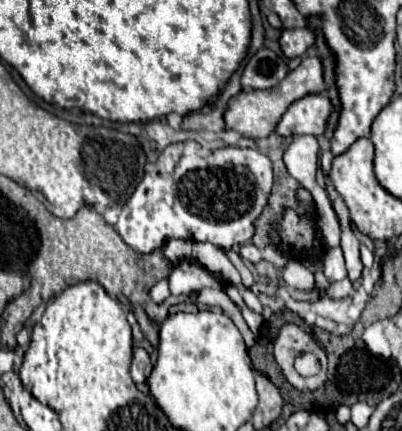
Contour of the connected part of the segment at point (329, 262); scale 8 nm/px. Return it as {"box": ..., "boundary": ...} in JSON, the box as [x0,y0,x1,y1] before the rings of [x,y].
{"box":[323,249,347,281],"boundary":[[[327,249],[323,273],[325,273],[327,281],[341,281],[347,277],[347,267],[345,267],[345,259],[343,259],[341,249]]]}

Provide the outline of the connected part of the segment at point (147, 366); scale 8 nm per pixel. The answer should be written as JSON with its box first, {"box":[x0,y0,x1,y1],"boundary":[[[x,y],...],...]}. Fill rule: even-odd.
{"box":[131,349,153,383],"boundary":[[[145,349],[133,351],[133,363],[131,363],[131,377],[135,383],[145,383],[149,379],[149,373],[153,371],[151,359]]]}

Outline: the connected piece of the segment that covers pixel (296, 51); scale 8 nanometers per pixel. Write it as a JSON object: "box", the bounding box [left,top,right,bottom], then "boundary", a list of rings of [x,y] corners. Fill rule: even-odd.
{"box":[279,27,315,57],"boundary":[[[309,27],[303,29],[283,29],[279,39],[285,57],[301,57],[307,53],[307,49],[315,43],[315,31]]]}

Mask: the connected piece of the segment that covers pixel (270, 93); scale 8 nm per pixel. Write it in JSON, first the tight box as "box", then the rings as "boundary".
{"box":[225,57,327,137],"boundary":[[[305,57],[303,63],[293,69],[277,87],[267,89],[267,91],[241,91],[237,97],[233,97],[229,101],[229,111],[225,113],[225,121],[227,121],[227,129],[239,131],[243,137],[267,137],[271,135],[271,131],[275,131],[277,121],[283,117],[283,113],[287,111],[287,107],[305,97],[305,95],[313,95],[313,93],[325,93],[327,85],[325,85],[325,69],[323,69],[323,61],[321,57]]]}

